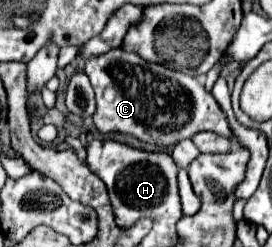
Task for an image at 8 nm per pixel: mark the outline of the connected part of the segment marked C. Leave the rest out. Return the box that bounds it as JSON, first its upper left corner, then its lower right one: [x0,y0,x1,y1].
[84,47,234,147]

